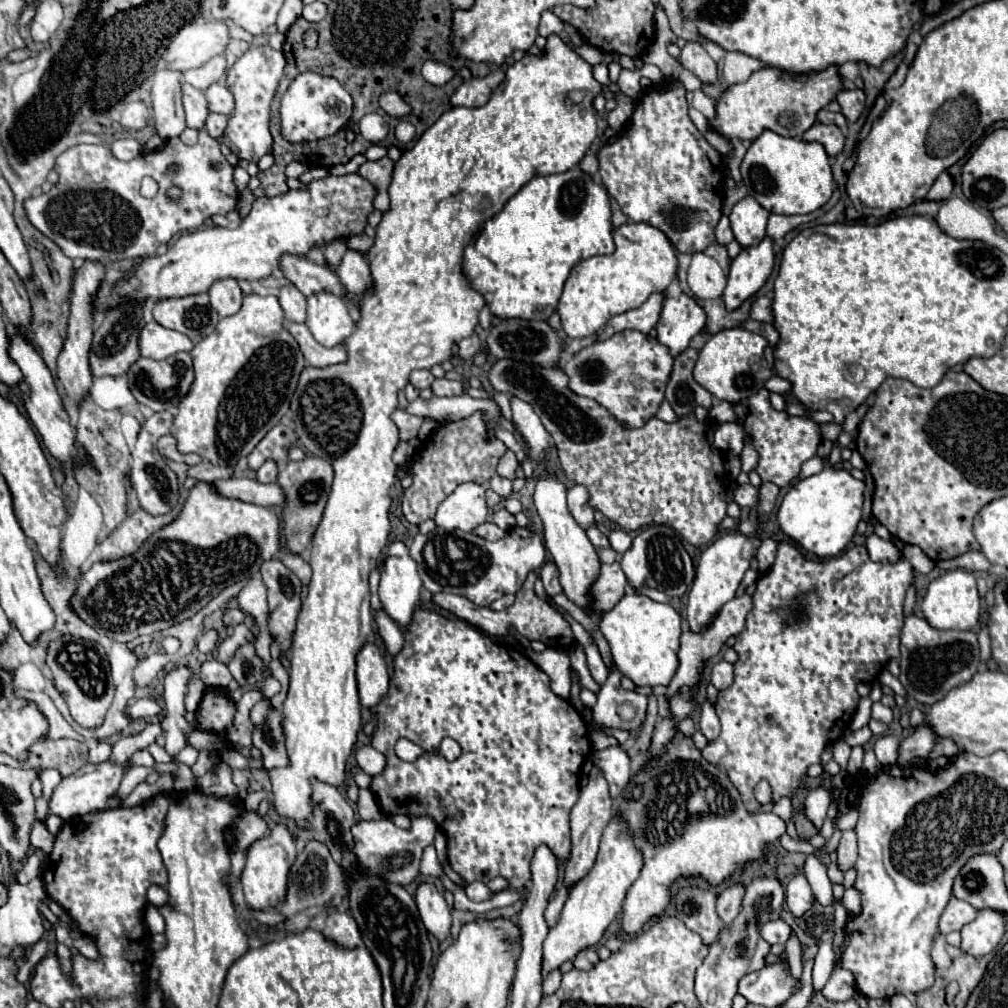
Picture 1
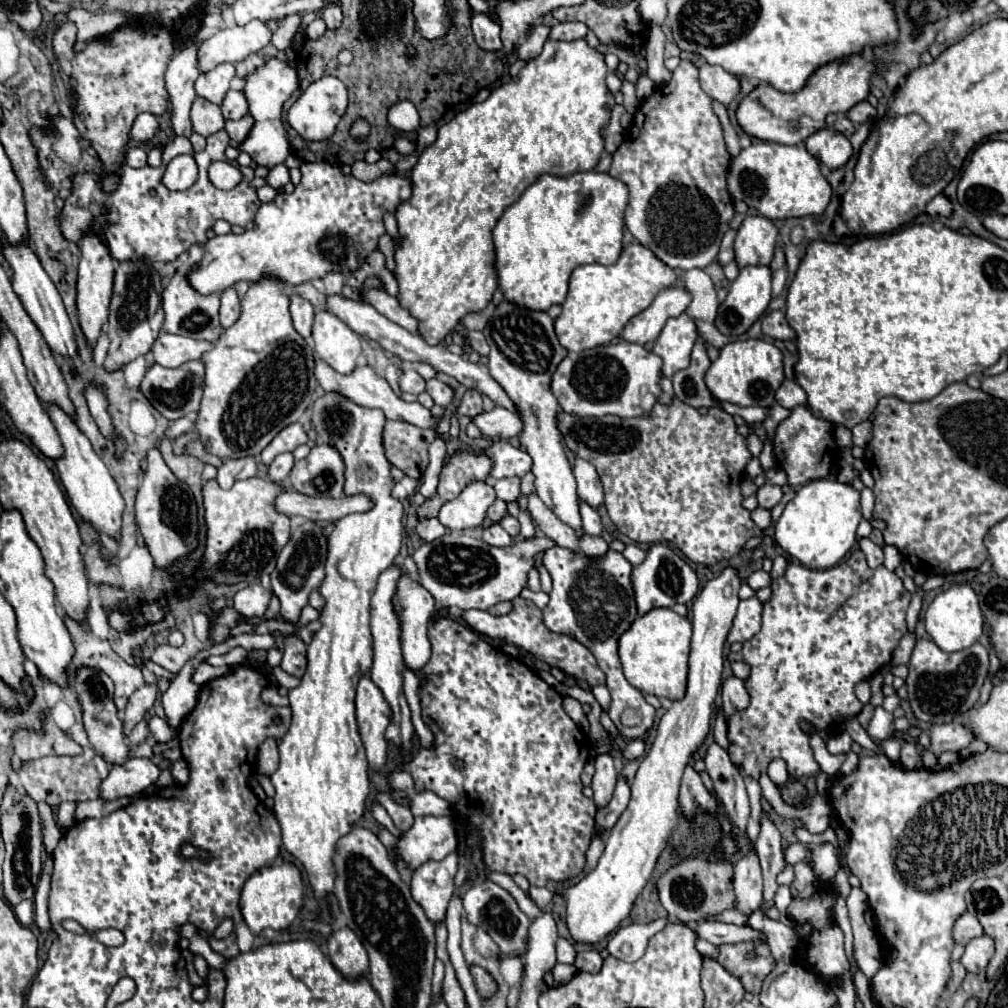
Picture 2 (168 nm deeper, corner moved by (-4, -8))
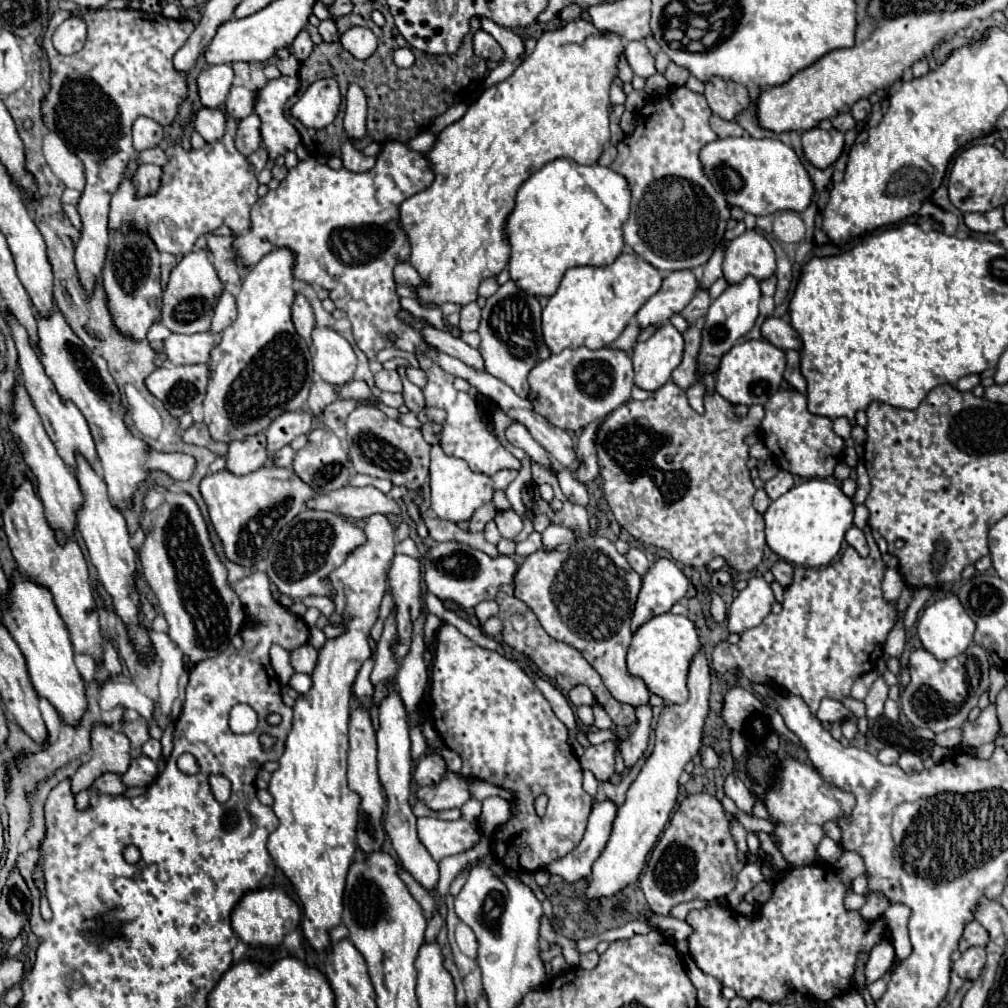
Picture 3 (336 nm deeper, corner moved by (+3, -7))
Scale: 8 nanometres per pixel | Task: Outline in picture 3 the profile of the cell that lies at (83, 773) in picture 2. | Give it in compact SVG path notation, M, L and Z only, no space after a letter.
M104 774L104 776L98 776L94 782L92 782L92 786L90 786L92 790L96 790L96 792L100 792L100 794L122 794L124 790L126 790L126 786L122 784L122 780L120 780L120 776L118 774Z

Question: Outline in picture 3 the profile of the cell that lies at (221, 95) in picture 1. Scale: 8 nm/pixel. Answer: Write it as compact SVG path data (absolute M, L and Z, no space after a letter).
M232 86L224 108L226 108L226 114L230 114L232 118L242 120L248 114L252 114L254 102L256 102L256 92L254 90L248 90L244 86Z

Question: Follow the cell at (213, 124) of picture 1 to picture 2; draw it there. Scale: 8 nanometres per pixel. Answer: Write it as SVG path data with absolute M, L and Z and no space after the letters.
M247 115L247 117L239 119L239 121L227 121L227 123L225 123L225 131L229 133L231 143L241 145L241 143L245 141L245 137L249 135L249 131L251 131L253 123L255 123L255 121L253 121L253 117L251 117L251 115Z

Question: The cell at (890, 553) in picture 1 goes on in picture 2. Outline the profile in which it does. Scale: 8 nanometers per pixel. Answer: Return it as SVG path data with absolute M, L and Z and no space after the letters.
M867 537L859 539L859 547L865 553L867 563L869 563L871 569L875 569L875 567L879 567L883 563L883 549L879 545L875 545L871 539L867 539Z

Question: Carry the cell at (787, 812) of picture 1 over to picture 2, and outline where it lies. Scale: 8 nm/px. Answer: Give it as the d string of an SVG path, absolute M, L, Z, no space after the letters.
M775 759L769 764L767 775L778 786L784 785L789 780L786 763L782 759Z

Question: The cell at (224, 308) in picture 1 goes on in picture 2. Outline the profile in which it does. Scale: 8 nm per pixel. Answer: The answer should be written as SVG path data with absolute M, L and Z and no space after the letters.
M229 287L229 289L225 289L221 293L221 309L219 309L219 321L221 321L221 325L225 329L231 327L239 319L239 313L241 313L239 297L237 297L235 289Z

